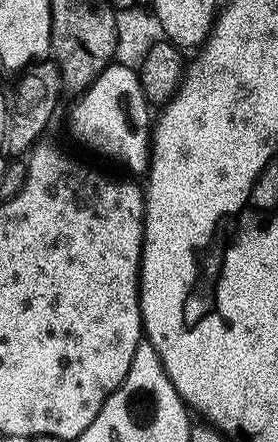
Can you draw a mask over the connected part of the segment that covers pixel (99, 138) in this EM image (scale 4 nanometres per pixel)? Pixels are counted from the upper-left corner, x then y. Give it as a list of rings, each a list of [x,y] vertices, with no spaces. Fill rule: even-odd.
[[[119,65],[106,66],[101,76],[97,76],[97,80],[93,80],[93,84],[76,97],[79,99],[71,106],[71,134],[93,153],[104,154],[120,162],[125,169],[139,174],[135,176],[143,176],[151,164],[153,110],[139,82],[138,73]]]

